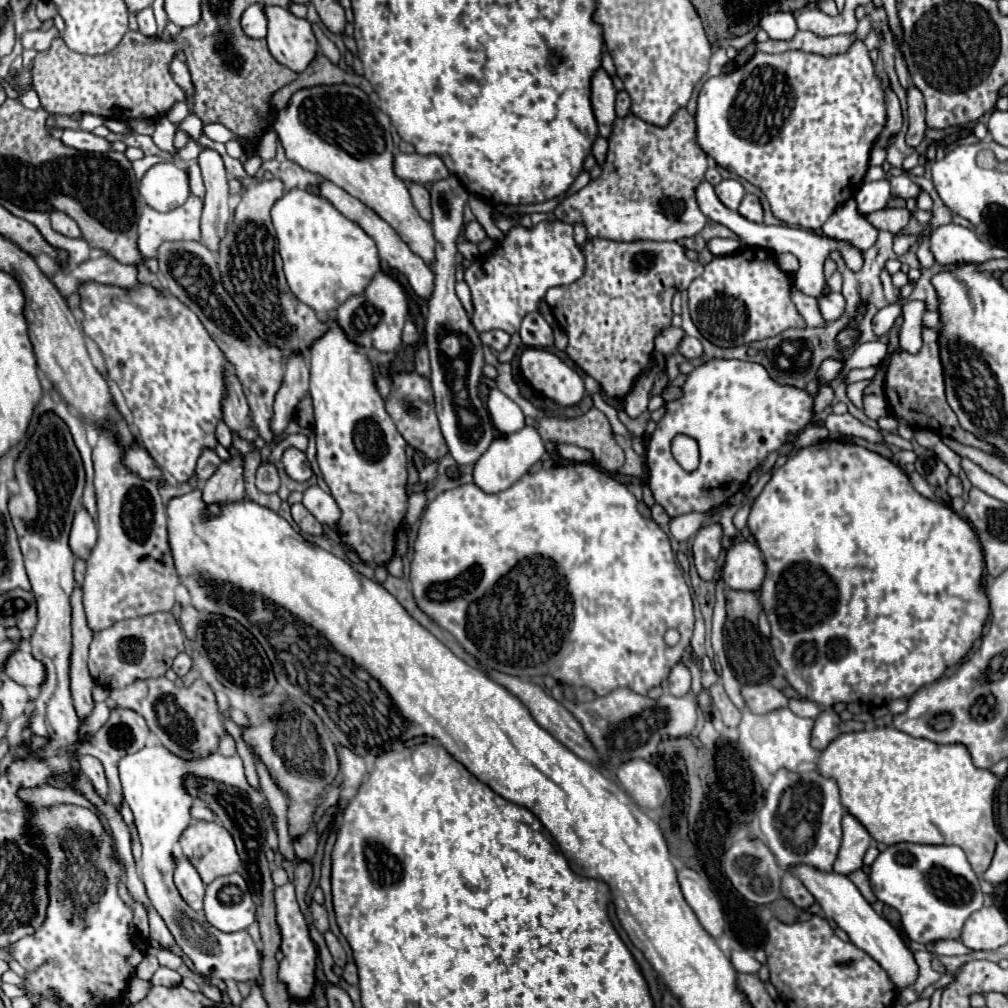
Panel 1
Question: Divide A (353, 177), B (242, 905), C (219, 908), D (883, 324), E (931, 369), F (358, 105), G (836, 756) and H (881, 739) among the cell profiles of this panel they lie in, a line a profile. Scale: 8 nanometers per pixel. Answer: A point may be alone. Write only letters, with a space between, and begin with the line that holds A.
A F
B C
D
E
G H

